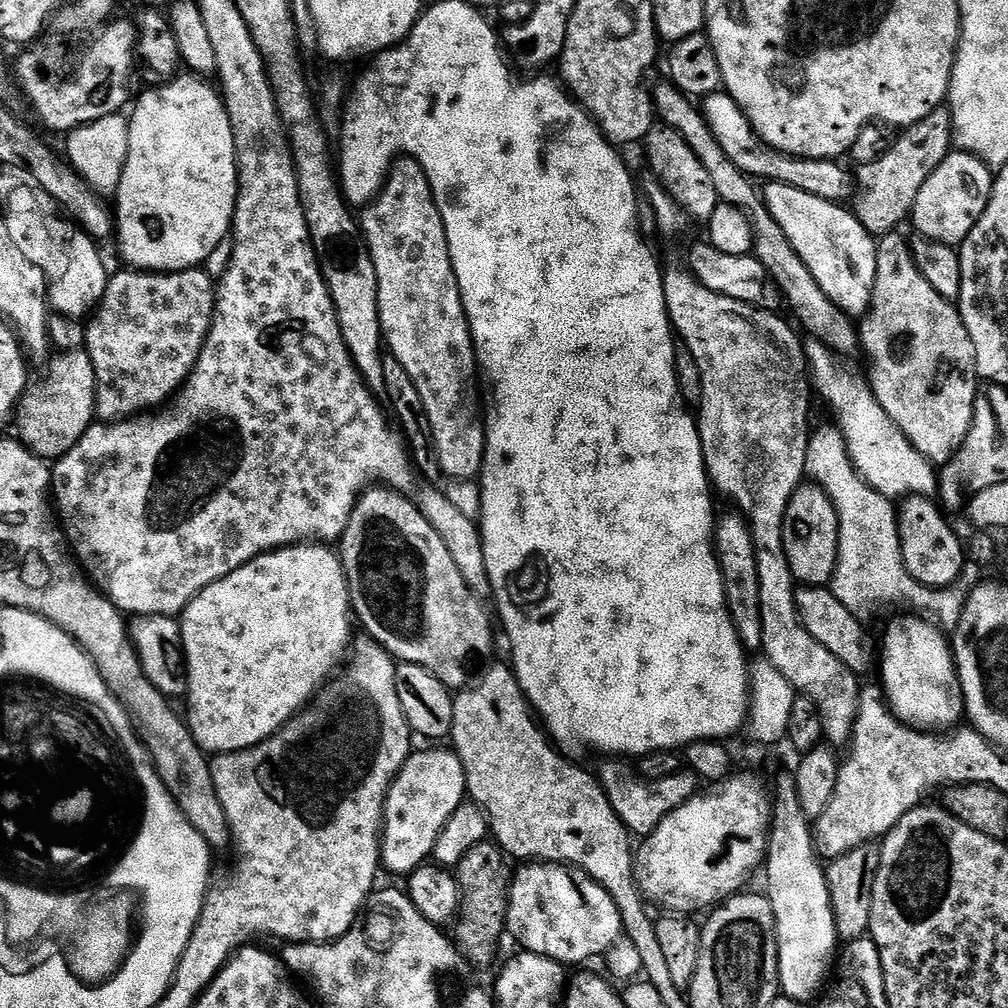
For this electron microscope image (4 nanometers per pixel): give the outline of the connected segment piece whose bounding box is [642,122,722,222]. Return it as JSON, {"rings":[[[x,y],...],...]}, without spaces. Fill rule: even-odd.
{"rings":[[[659,122],[653,124],[651,130],[643,137],[644,152],[648,155],[648,164],[652,167],[651,175],[671,194],[674,202],[678,202],[681,210],[688,215],[689,221],[707,222],[720,207],[722,201],[714,190],[714,182],[710,182],[710,174],[706,174],[706,166],[698,162],[698,157],[690,146],[678,134],[678,130],[670,130],[670,126]]]}

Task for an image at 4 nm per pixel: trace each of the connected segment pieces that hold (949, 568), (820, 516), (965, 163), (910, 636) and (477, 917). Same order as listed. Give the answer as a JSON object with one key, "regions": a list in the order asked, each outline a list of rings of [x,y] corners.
{"regions":[[[[925,496],[907,497],[898,508],[898,525],[900,528],[900,549],[902,562],[917,584],[933,590],[948,590],[960,576],[960,571],[966,565],[966,548],[956,537],[954,529],[948,525],[948,520],[939,512],[933,501]]],[[[801,484],[790,498],[784,519],[784,549],[797,585],[828,586],[833,583],[836,564],[840,561],[838,514],[834,510],[834,502],[830,502],[817,484]]],[[[959,150],[949,152],[942,166],[938,166],[938,170],[926,178],[922,190],[918,190],[910,224],[920,231],[917,233],[923,239],[953,246],[963,244],[990,202],[993,179],[993,169],[983,164],[974,154]]],[[[904,616],[901,620],[892,620],[888,624],[888,629],[884,632],[884,645],[880,648],[880,658],[878,654],[878,666],[880,662],[880,681],[879,687],[882,689],[885,701],[892,712],[898,719],[904,721],[905,724],[917,730],[936,730],[932,728],[948,728],[952,730],[957,727],[965,719],[966,713],[964,711],[964,692],[960,689],[960,677],[956,675],[956,662],[954,653],[950,647],[946,636],[943,636],[934,625],[928,620],[919,620],[916,616]]],[[[483,842],[469,850],[454,867],[454,875],[460,884],[460,910],[455,925],[454,945],[465,961],[488,968],[496,960],[496,943],[505,935],[508,889],[513,873],[509,870],[509,857],[495,842]]]]}

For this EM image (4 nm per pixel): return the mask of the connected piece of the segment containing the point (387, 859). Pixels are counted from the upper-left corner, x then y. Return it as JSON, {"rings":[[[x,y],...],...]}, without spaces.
{"rings":[[[432,746],[429,752],[413,751],[400,767],[384,801],[380,858],[385,869],[411,874],[433,855],[440,831],[466,800],[464,767],[455,751]]]}

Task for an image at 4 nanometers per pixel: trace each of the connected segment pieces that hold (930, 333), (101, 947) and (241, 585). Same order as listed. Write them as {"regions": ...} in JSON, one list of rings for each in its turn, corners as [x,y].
{"regions":[[[[892,231],[879,237],[876,245],[872,307],[858,324],[859,347],[863,355],[868,355],[866,380],[882,410],[886,410],[888,417],[927,460],[931,460],[933,465],[943,466],[963,447],[972,425],[978,387],[976,351],[960,317],[959,307],[953,301],[942,298],[942,294],[926,282],[912,257],[909,237],[900,234],[899,231]]],[[[120,892],[113,895],[110,900],[93,903],[81,917],[77,930],[76,944],[70,948],[68,968],[79,983],[96,987],[111,979],[123,965],[134,940],[134,906],[133,895],[128,892]]],[[[308,542],[290,544],[286,548],[277,548],[275,552],[263,552],[261,556],[246,562],[246,566],[234,570],[226,578],[203,588],[185,606],[179,617],[179,622],[184,643],[184,660],[188,664],[188,695],[186,697],[188,716],[186,712],[186,723],[192,732],[192,737],[204,749],[205,753],[237,752],[243,748],[252,748],[256,744],[261,744],[263,740],[269,740],[271,736],[277,735],[281,731],[280,727],[288,719],[289,723],[321,691],[325,681],[341,667],[342,661],[349,651],[350,641],[353,639],[354,616],[352,598],[348,594],[348,577],[344,575],[344,566],[340,563],[339,555],[333,549],[331,552],[328,548],[331,547],[320,542]]]]}

